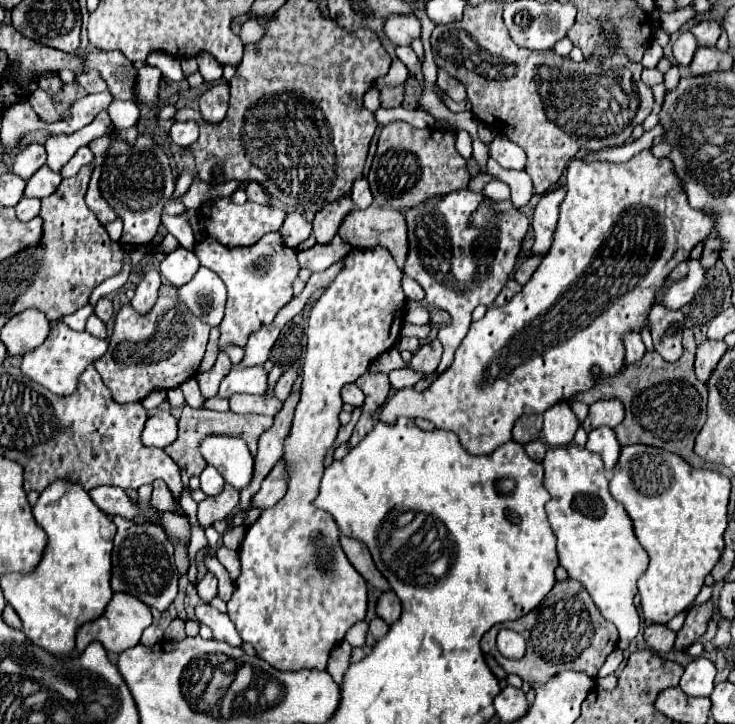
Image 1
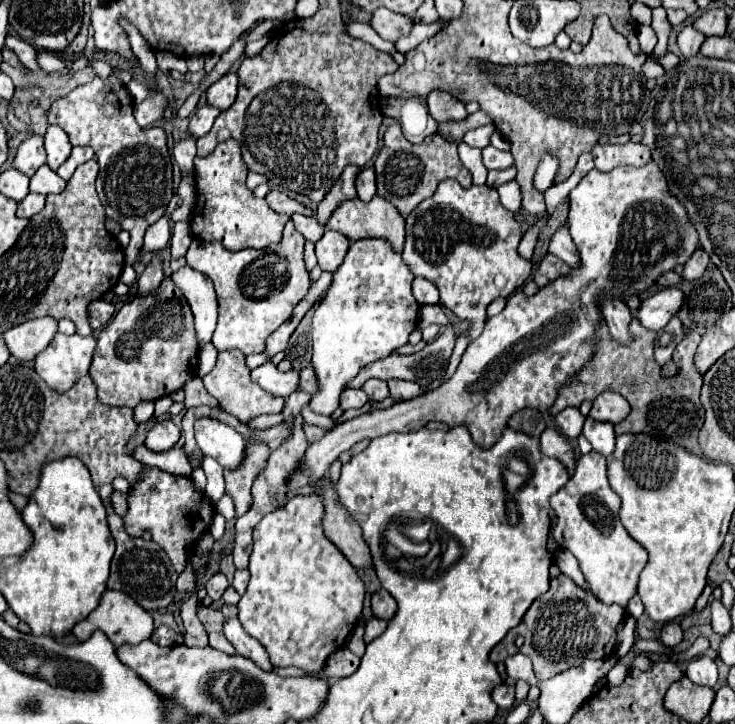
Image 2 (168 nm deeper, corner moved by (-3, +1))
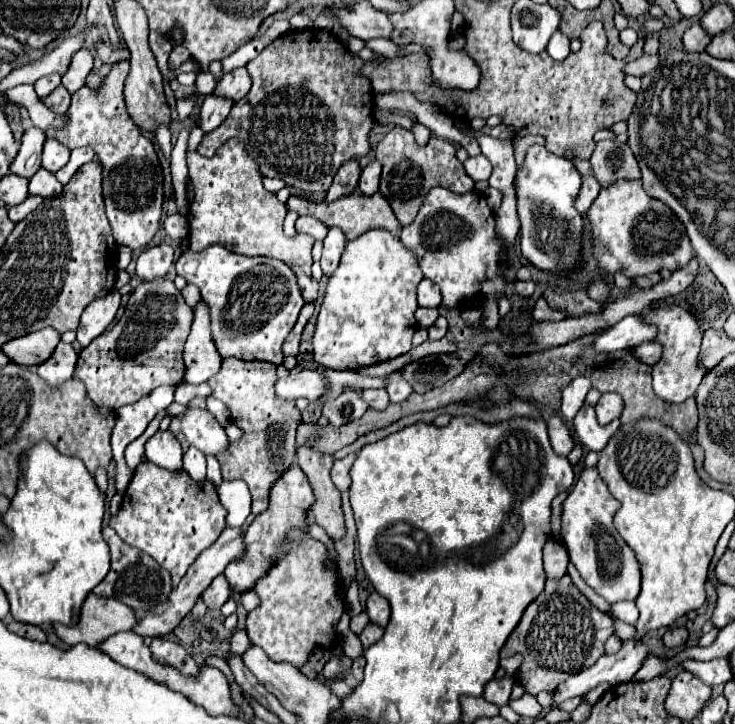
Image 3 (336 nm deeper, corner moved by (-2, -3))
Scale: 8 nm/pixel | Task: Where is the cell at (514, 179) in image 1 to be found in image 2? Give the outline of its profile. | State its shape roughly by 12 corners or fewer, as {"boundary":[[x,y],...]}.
{"boundary":[[515,180],[499,186],[501,204],[517,212],[521,192]]}

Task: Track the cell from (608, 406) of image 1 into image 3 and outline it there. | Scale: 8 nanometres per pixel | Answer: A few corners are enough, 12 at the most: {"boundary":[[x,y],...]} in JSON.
{"boundary":[[614,392],[602,394],[596,404],[598,422],[620,418],[624,402]]}

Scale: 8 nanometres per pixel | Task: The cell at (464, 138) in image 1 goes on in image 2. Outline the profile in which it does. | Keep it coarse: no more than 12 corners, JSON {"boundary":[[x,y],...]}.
{"boundary":[[459,144],[459,158],[471,172],[473,184],[485,184],[481,150]]}

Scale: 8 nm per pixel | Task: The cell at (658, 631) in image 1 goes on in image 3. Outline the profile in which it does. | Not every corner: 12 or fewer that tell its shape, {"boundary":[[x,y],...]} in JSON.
{"boundary":[[674,626],[662,640],[668,648],[686,644],[688,630]]}

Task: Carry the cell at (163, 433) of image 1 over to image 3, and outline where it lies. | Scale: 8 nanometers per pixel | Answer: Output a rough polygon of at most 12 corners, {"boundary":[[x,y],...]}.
{"boundary":[[170,430],[146,442],[146,460],[168,470],[182,468],[182,448]]}

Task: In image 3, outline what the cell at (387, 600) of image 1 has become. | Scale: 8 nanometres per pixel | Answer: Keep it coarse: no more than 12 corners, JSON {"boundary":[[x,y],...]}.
{"boundary":[[378,592],[366,602],[370,622],[386,626],[390,620],[390,604]]}

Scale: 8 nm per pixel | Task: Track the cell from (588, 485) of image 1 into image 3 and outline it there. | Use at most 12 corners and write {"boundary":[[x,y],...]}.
{"boundary":[[598,468],[562,504],[562,542],[608,604],[636,600],[640,566],[618,536]]}

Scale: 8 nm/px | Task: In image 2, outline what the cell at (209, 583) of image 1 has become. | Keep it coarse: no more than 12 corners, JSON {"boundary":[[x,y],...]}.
{"boundary":[[217,572],[207,582],[207,596],[221,600],[229,586],[225,574]]}

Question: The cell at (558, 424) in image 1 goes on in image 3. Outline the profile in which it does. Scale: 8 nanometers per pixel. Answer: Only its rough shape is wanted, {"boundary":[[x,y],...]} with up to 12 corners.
{"boundary":[[572,380],[562,392],[560,414],[572,422],[584,404],[590,380]]}

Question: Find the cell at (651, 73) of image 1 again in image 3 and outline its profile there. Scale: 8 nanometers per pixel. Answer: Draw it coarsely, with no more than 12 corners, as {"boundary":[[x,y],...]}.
{"boundary":[[648,56],[628,62],[624,72],[646,76],[660,66],[658,56]]}

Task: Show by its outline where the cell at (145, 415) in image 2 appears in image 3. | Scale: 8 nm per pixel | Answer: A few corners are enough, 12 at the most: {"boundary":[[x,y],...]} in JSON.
{"boundary":[[170,386],[116,410],[112,450],[116,490],[126,492],[132,472],[126,446],[174,402]]}

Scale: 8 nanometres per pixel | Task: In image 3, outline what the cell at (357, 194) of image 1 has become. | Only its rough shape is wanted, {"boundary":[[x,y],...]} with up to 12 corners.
{"boundary":[[380,162],[362,168],[358,190],[366,196],[378,192]]}

